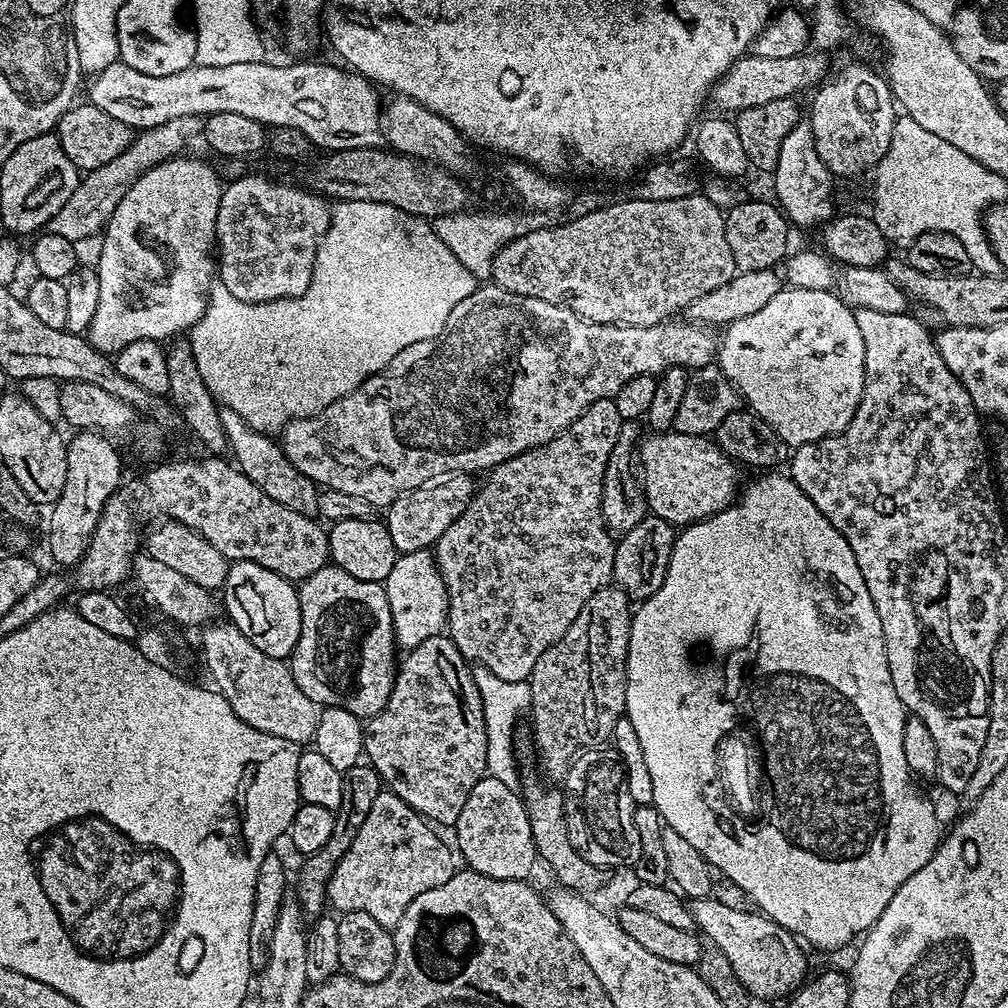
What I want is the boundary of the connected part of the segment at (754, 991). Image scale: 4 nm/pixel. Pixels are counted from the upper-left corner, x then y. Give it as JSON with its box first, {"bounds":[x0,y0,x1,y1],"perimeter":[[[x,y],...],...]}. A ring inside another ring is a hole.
{"bounds":[687,897,805,998],"perimeter":[[[712,897],[687,901],[693,925],[730,961],[734,974],[751,997],[774,998],[793,993],[805,979],[803,947],[790,932],[757,911],[742,912],[726,907]]]}

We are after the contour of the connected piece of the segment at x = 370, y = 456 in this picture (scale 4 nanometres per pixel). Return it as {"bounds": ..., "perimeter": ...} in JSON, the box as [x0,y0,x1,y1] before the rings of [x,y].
{"bounds":[278,282,718,510],"perimeter":[[[491,282],[481,283],[470,294],[470,298],[462,298],[454,310],[450,310],[450,318],[446,318],[446,326],[442,334],[426,342],[414,342],[414,346],[406,346],[380,372],[367,376],[350,394],[338,398],[338,402],[330,402],[318,414],[291,420],[278,436],[278,443],[283,448],[286,458],[306,478],[310,478],[321,489],[333,488],[344,496],[353,496],[356,500],[365,500],[381,510],[387,509],[400,495],[405,495],[416,488],[430,485],[451,473],[483,473],[497,464],[506,462],[518,454],[531,448],[550,442],[562,430],[566,430],[589,406],[599,400],[611,400],[619,397],[619,392],[631,380],[639,376],[659,377],[661,372],[671,368],[687,368],[695,370],[713,363],[718,356],[718,332],[715,327],[691,322],[665,322],[654,326],[630,326],[629,324],[595,324],[584,320],[574,310],[554,302],[542,302],[542,298],[530,298],[522,294],[510,294],[510,290],[502,290]]]}

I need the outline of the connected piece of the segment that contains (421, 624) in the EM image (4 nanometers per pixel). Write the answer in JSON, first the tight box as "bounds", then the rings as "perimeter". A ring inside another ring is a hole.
{"bounds":[382,551,448,649],"perimeter":[[[431,551],[397,555],[394,570],[390,570],[382,583],[390,602],[396,642],[401,649],[414,649],[426,642],[426,638],[441,635],[445,631],[448,622],[448,591],[436,568],[436,557]]]}

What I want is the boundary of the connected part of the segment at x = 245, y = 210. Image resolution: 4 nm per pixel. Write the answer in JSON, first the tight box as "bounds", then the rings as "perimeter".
{"bounds":[216,174,329,300],"perimeter":[[[241,174],[223,185],[218,202],[216,242],[218,249],[218,280],[243,300],[289,300],[301,296],[310,284],[316,251],[329,226],[329,205],[323,195],[307,187],[271,180],[268,176]]]}

